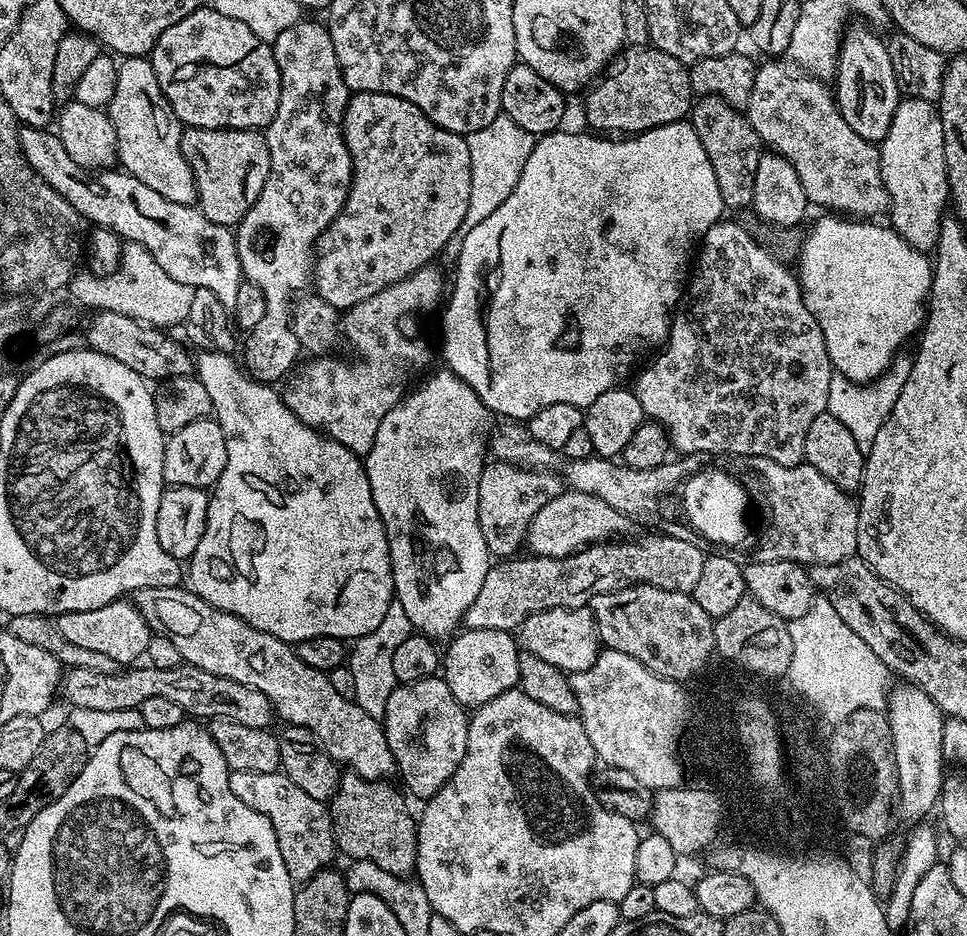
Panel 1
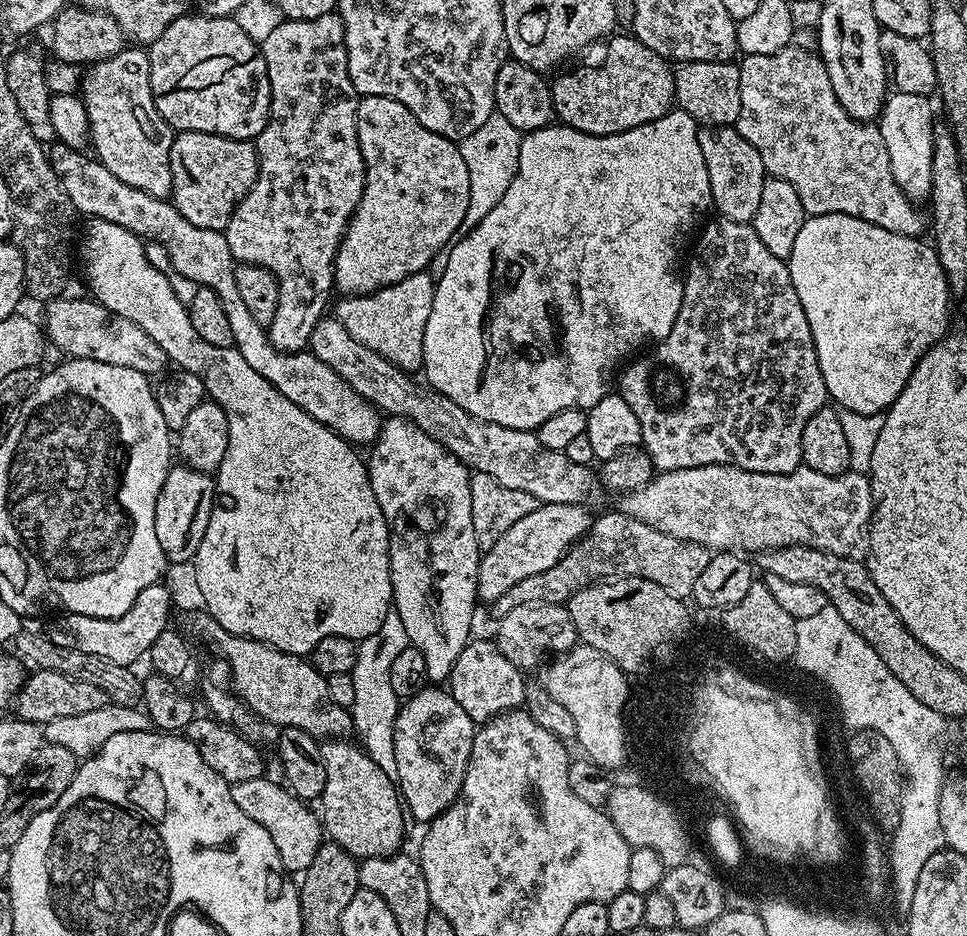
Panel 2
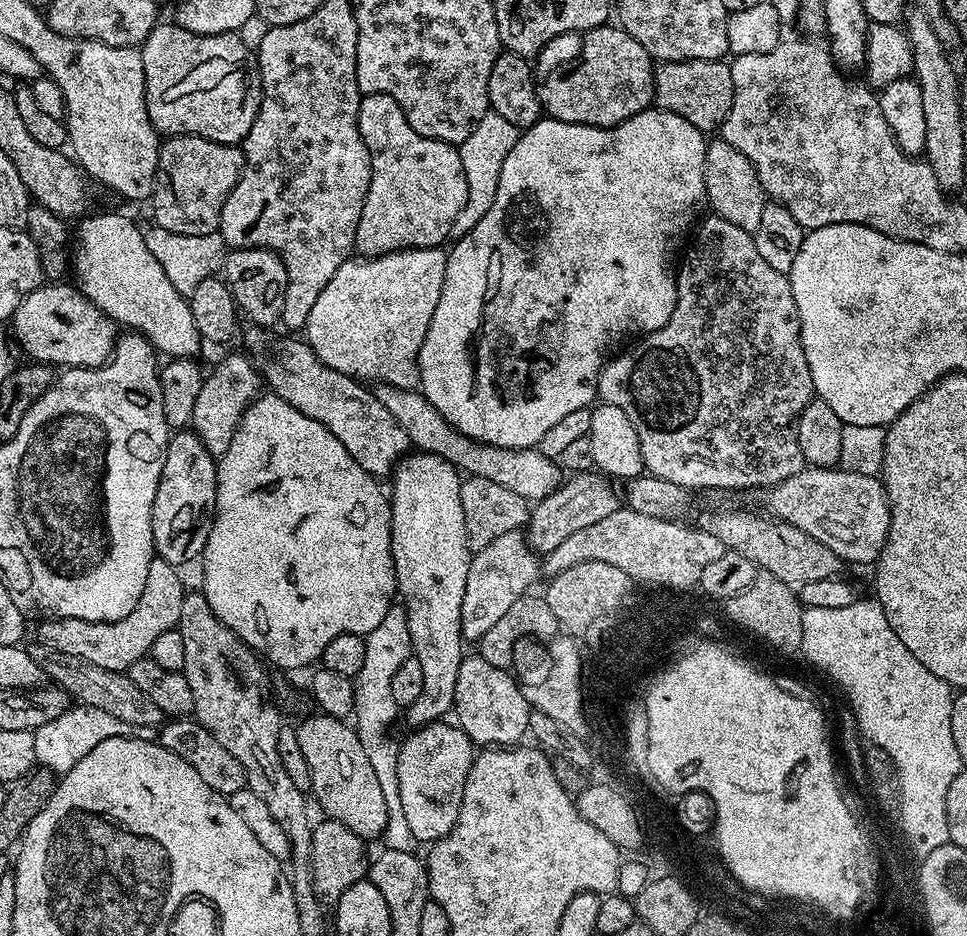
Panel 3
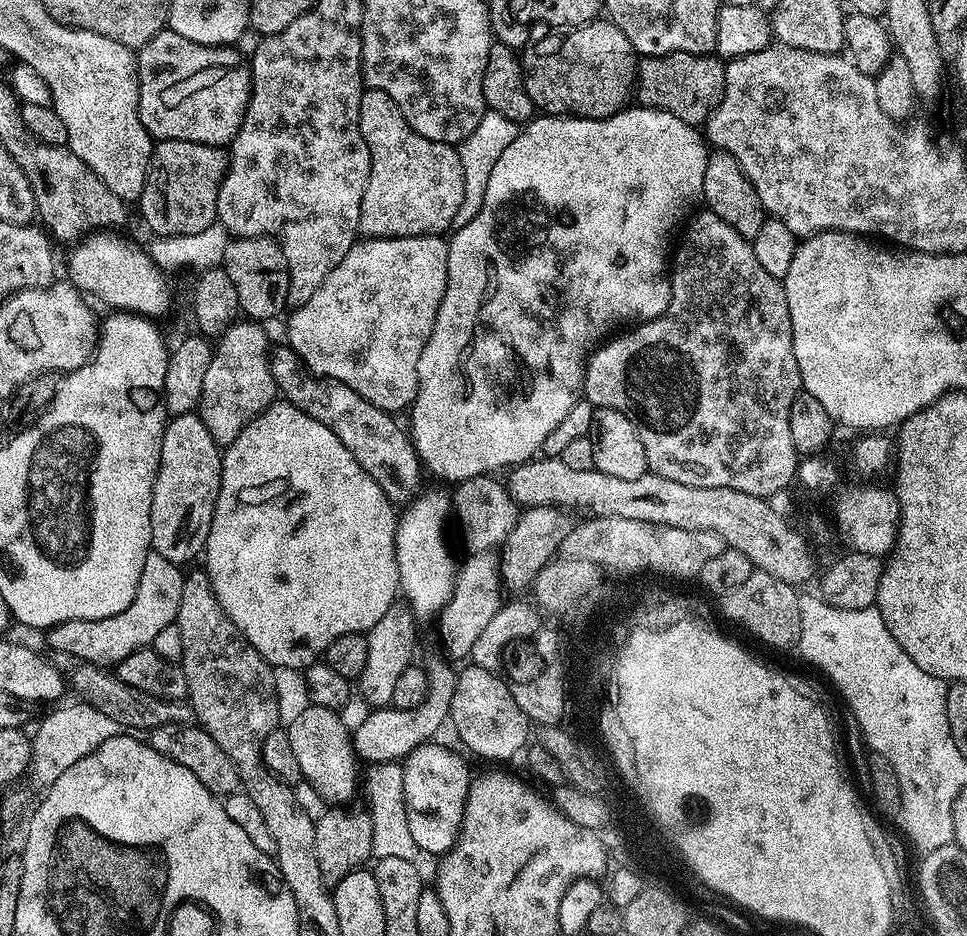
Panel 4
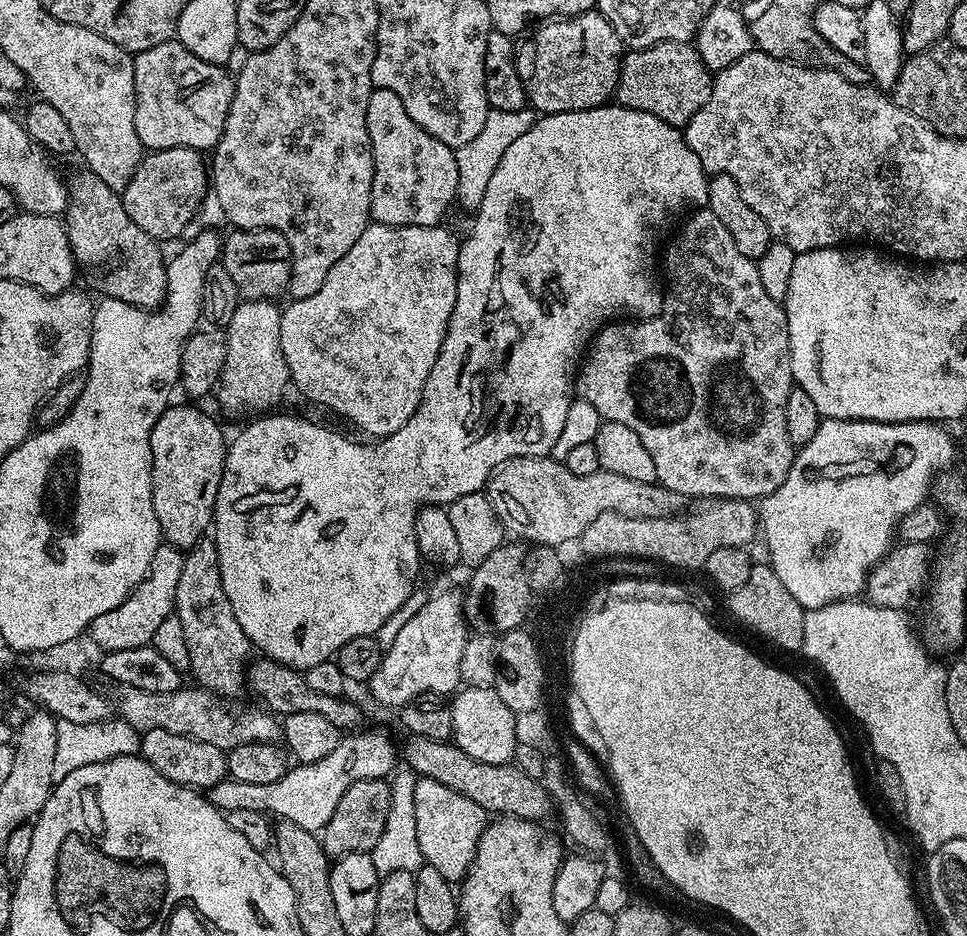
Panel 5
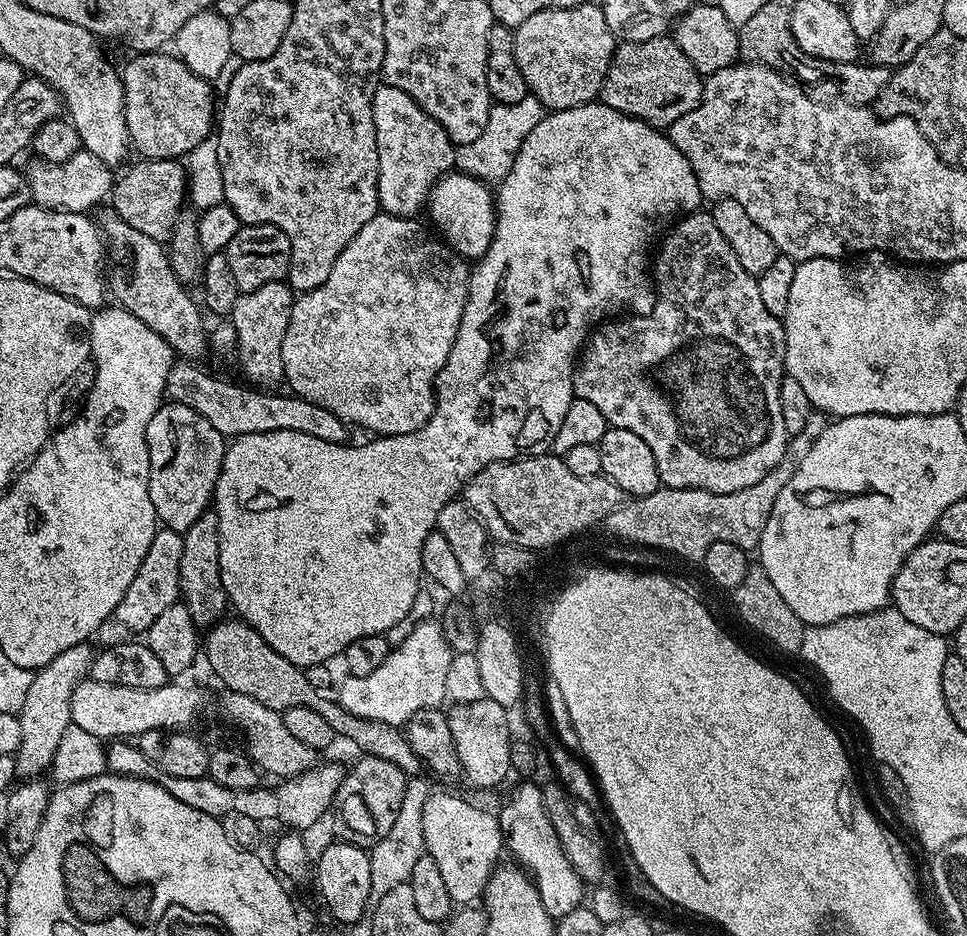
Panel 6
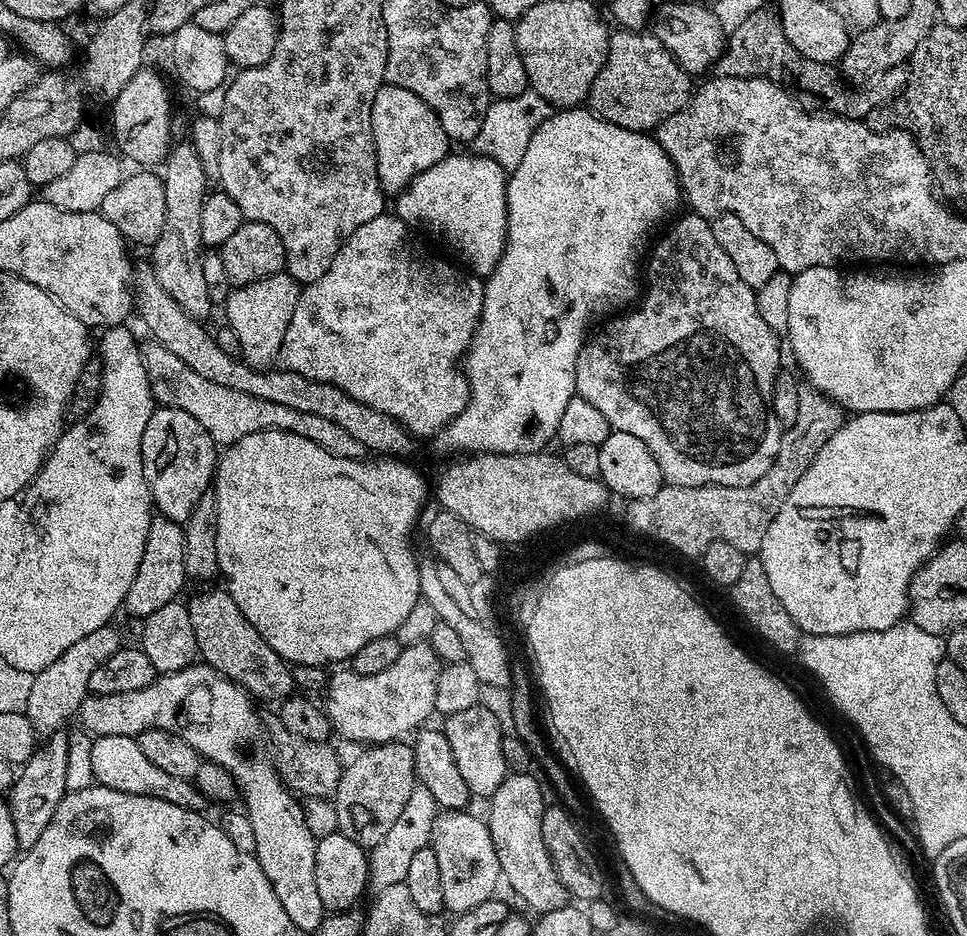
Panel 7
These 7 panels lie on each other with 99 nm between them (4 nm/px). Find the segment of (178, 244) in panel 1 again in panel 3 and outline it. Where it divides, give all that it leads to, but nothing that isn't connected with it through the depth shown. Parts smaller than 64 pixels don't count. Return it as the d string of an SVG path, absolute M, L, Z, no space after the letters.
M249 323L243 329L242 340L244 336L245 348L243 351L257 372L260 373L263 383L267 387L269 384L272 387L269 389L275 395L290 402L290 406L294 406L294 410L302 410L302 414L306 414L306 418L314 418L314 422L322 422L322 426L326 426L326 430L330 430L330 434L334 434L334 438L338 438L338 442L342 442L342 446L346 446L350 458L354 458L354 462L358 462L358 466L362 466L362 470L366 470L371 476L377 478L391 477L396 465L400 463L410 448L408 435L406 430L402 430L402 426L398 426L398 418L394 418L394 414L390 414L390 410L386 410L386 406L382 406L382 402L376 397L376 393L371 387L365 386L354 376L347 376L326 366L316 357L312 347L303 339L295 340L292 337L295 335L284 335L288 336L279 336L276 330L269 330L267 327L253 323Z

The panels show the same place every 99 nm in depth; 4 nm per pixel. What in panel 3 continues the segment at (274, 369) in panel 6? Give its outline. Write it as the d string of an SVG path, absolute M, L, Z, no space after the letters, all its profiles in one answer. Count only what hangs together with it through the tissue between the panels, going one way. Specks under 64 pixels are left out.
M247 355L228 356L213 372L209 371L202 382L202 390L198 390L198 399L194 401L191 431L206 446L212 457L218 458L226 454L230 447L230 438L234 438L234 430L239 426L244 412L253 400L262 392L262 377Z

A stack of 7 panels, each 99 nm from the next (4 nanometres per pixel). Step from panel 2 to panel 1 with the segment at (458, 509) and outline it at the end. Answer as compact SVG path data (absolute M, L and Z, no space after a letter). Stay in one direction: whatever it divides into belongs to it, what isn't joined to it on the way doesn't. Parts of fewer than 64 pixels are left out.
M441 370L436 372L421 388L413 387L411 391L405 394L397 404L388 411L386 418L382 418L382 423L378 426L378 434L374 434L374 446L370 446L368 455L363 457L364 469L366 470L366 478L370 478L370 494L374 494L374 506L378 506L378 514L382 518L382 526L386 530L386 538L388 539L388 549L390 550L390 562L392 563L392 590L394 593L395 603L402 606L402 610L406 610L406 618L410 618L413 629L421 636L430 636L433 638L448 638L453 635L461 627L466 610L470 610L470 602L474 602L474 598L478 598L478 590L482 590L482 582L486 582L486 574L490 567L490 553L486 546L486 538L482 538L482 526L478 526L478 482L482 478L482 470L486 467L486 459L484 460L484 452L489 451L490 444L486 437L489 435L488 419L490 413L486 405L482 402L482 398L478 398L478 394L474 394L474 390L470 390L470 386L466 386L466 382L462 382L453 372Z

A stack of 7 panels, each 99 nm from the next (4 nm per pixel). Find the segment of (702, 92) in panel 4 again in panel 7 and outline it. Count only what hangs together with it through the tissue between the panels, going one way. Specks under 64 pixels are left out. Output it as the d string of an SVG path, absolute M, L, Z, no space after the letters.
M616 30L608 37L608 57L588 91L587 107L595 116L626 130L648 132L659 128L670 114L678 114L692 99L693 77L688 75L654 34Z

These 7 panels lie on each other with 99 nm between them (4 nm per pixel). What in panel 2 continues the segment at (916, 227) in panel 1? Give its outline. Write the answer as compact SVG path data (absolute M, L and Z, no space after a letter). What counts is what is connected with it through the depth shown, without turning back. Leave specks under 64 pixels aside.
M893 91L885 99L884 109L878 117L882 142L886 142L886 154L890 154L894 182L898 182L913 202L927 201L930 194L930 160L934 158L934 126L937 123L932 117L931 103L933 101L926 96Z

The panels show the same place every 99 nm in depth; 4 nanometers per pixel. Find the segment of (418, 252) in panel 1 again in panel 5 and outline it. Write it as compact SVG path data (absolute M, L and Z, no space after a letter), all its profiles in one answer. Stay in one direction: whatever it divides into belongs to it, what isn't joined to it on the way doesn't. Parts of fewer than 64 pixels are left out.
M373 88L370 102L366 102L366 130L370 134L370 146L374 158L374 182L370 190L370 210L372 220L386 226L434 226L443 221L448 207L457 203L458 197L458 162L455 151L446 146L446 142L438 142L410 114L406 114L406 106L402 106L402 98L394 94L394 90Z

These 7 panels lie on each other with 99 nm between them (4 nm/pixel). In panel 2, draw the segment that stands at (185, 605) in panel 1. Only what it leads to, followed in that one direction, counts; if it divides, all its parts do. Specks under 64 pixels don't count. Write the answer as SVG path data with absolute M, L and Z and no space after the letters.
M207 614L193 618L192 632L193 637L195 637L194 635L200 636L202 643L209 644L216 651L213 653L219 659L228 663L232 671L233 689L238 693L240 699L248 705L250 711L265 725L267 725L266 723L276 724L277 729L297 728L298 730L306 730L306 734L317 738L344 738L349 735L347 732L353 731L351 711L334 703L330 698L328 677L321 674L305 657L286 654L275 648L274 645L261 640L230 634L226 630L222 630L222 626L218 626L218 622L213 616Z

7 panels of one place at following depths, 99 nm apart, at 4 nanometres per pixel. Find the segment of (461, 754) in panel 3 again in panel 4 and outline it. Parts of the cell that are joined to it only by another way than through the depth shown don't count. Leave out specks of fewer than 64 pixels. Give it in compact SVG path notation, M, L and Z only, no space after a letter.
M440 742L418 746L402 761L406 810L410 834L421 853L443 854L456 847L460 827L464 822L464 807L468 802L470 775L464 760L456 752L443 748Z

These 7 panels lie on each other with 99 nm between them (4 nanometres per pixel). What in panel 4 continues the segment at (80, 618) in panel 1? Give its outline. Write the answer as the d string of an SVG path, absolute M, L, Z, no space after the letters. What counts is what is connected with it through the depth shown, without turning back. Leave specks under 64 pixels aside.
M149 551L146 562L142 562L142 578L138 582L138 590L134 594L134 602L122 610L122 614L110 614L110 618L98 618L97 620L71 620L55 627L47 629L48 644L56 654L74 654L74 658L82 658L82 662L96 664L100 668L115 669L122 658L134 654L134 650L151 648L154 637L158 635L165 626L175 624L178 606L182 606L182 582L185 573L181 565L170 562L170 558L162 558L162 554Z

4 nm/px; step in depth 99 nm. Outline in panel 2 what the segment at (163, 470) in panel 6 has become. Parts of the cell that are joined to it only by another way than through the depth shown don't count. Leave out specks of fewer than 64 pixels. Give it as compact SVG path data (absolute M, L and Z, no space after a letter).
M187 466L176 467L169 467L166 482L162 482L162 490L154 506L154 530L169 565L195 561L196 551L198 546L202 546L210 514L218 500L215 479L209 473Z

